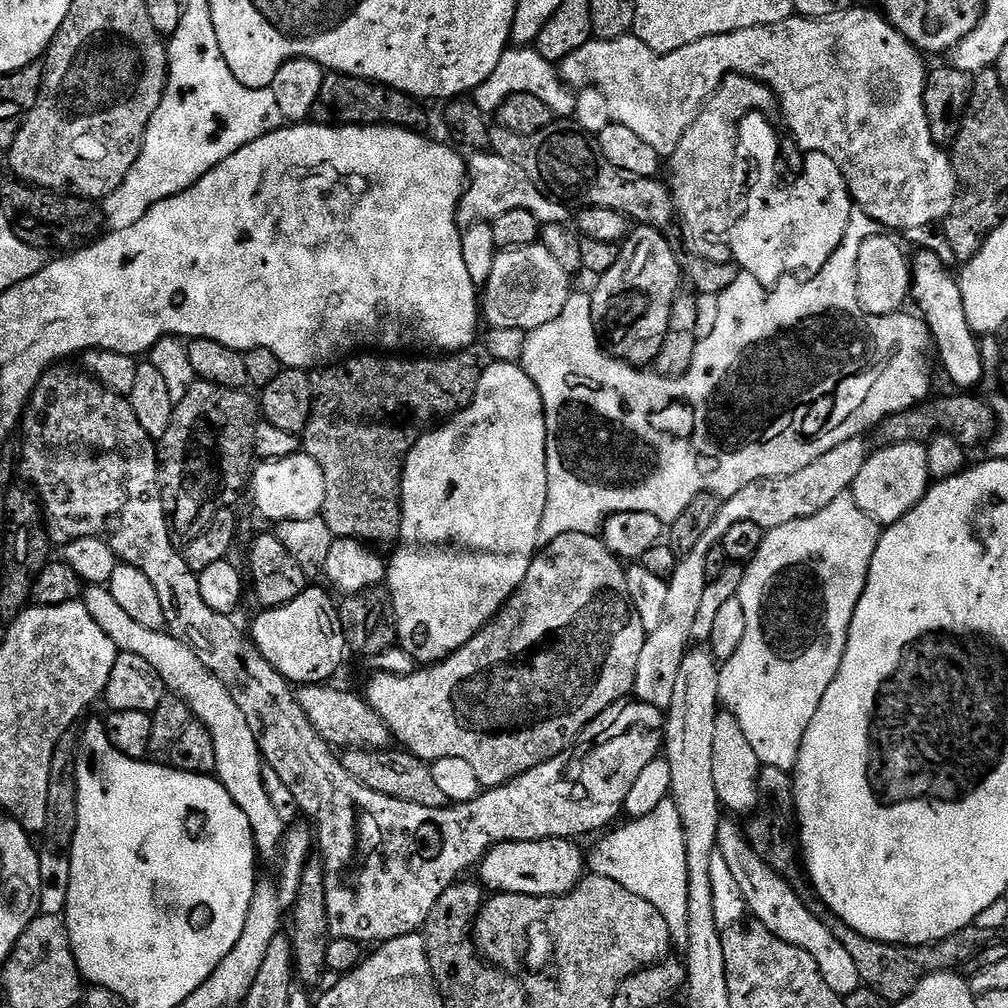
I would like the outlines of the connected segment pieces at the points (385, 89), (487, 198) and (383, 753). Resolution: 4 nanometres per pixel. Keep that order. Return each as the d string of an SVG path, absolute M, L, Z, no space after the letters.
M328 72L322 82L322 90L318 90L311 119L317 124L387 126L424 134L429 130L428 116L423 107L425 105L417 97L399 92L389 84L377 84L375 80L364 80L360 76L347 76L341 72Z
M487 151L471 153L466 162L465 190L456 208L456 224L462 230L472 228L475 224L491 223L502 214L506 214L506 210L516 209L529 210L541 225L568 224L570 220L569 205L540 192L530 182L530 178L526 178L522 170L506 162L506 158Z
M350 748L340 756L340 765L344 767L346 774L350 774L350 778L355 778L357 782L362 782L362 786L378 794L431 808L446 808L450 803L446 794L442 794L442 790L434 786L431 767L407 750Z

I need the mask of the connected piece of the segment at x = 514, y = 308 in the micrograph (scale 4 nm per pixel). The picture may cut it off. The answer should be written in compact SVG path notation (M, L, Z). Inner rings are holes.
M537 242L525 248L497 251L494 270L482 288L482 320L489 329L516 328L530 333L562 314L570 293L570 277L558 266L544 245Z

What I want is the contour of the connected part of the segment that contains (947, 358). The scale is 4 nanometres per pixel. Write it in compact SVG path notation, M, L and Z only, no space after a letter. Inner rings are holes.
M920 252L910 260L912 270L911 303L916 303L915 311L928 327L929 337L934 341L934 350L940 354L940 364L944 372L957 384L957 389L972 390L986 375L984 359L980 353L981 341L977 333L966 322L966 312L962 306L962 294L955 275L948 273L944 260L936 252Z

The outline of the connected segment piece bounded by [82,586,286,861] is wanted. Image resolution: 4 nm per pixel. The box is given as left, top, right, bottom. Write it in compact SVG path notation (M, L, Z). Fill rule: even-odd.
M88 586L83 589L82 602L90 610L90 616L114 642L120 652L136 654L148 662L157 671L158 678L164 683L165 689L171 695L188 703L188 710L199 723L204 724L206 730L214 738L214 758L216 759L215 779L234 798L238 810L246 814L246 822L250 822L252 837L256 843L256 855L261 861L275 861L281 855L284 843L286 823L281 809L272 805L272 799L264 785L266 765L260 754L260 747L254 738L254 730L246 722L242 710L230 698L230 690L198 662L194 650L180 640L175 640L167 631L146 630L139 622L134 622L118 602L114 602L114 594L110 594L107 587Z

